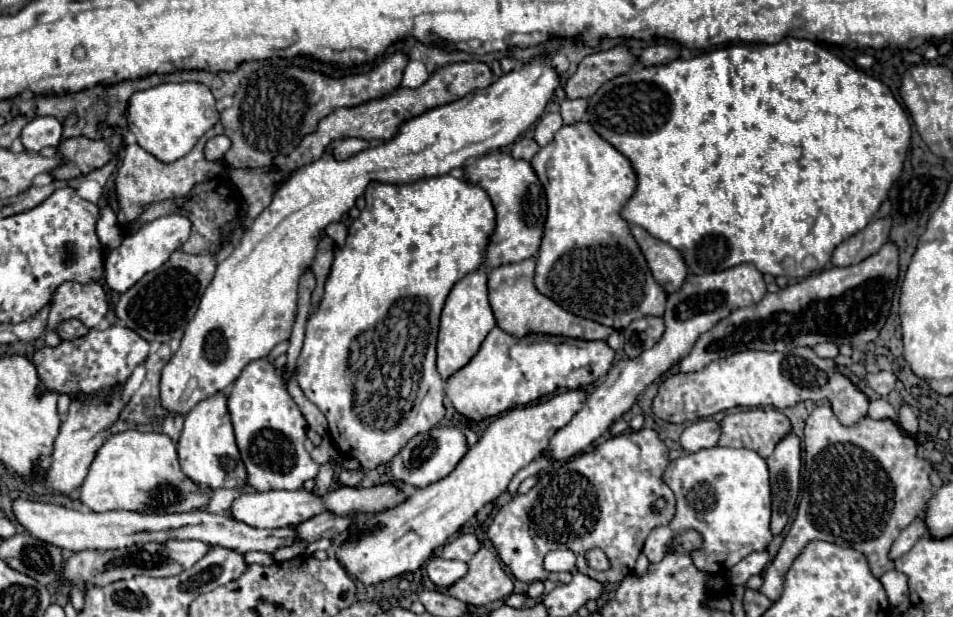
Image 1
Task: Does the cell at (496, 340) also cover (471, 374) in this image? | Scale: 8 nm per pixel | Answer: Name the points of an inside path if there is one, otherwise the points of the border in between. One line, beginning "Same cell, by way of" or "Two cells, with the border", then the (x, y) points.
Same cell, by way of (492, 361)

